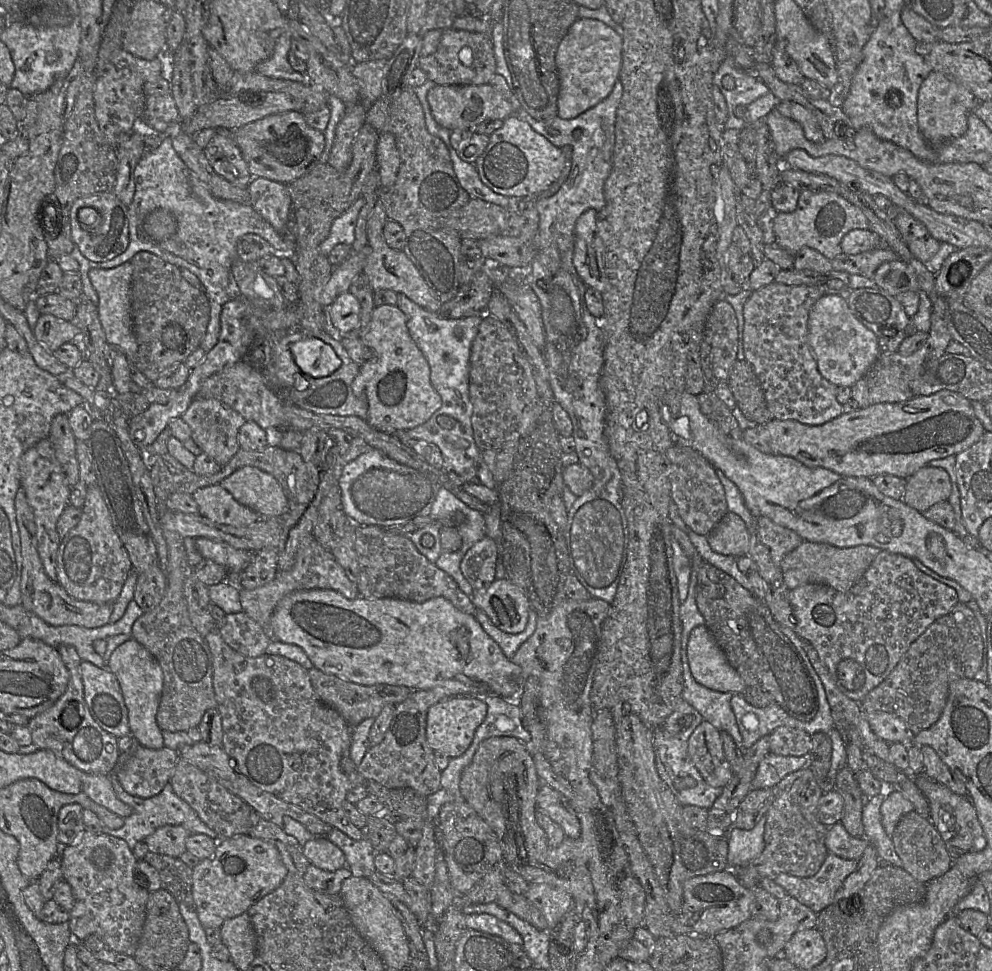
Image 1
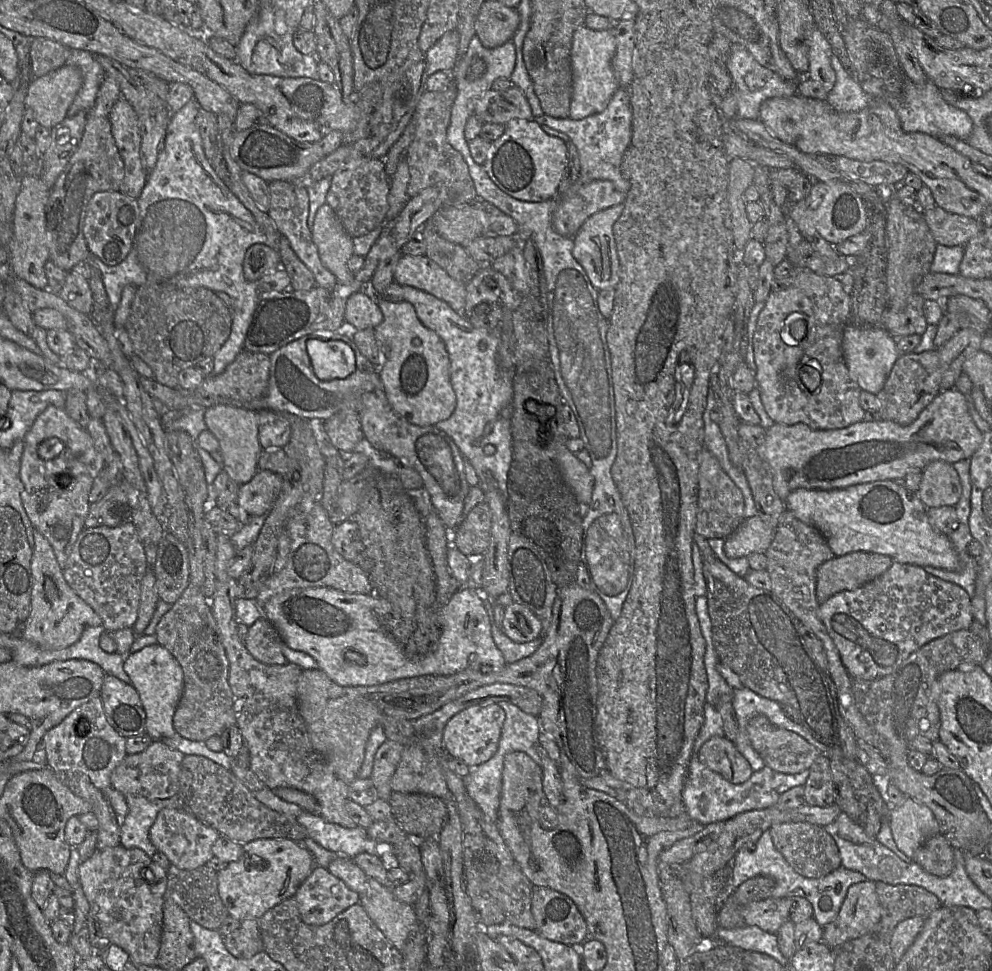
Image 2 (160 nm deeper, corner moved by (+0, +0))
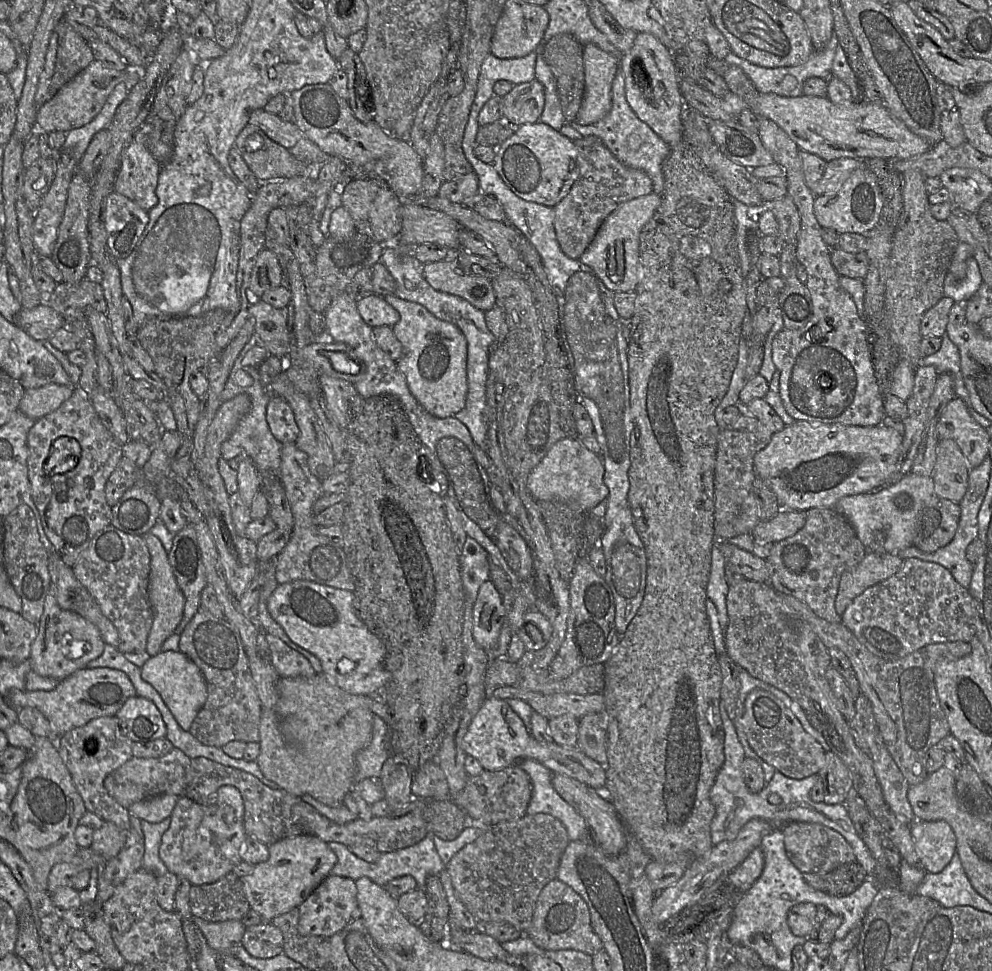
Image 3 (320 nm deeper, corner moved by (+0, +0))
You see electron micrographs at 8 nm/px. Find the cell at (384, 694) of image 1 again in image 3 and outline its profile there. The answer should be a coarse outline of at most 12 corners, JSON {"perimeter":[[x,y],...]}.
{"perimeter":[[280,678],[256,763],[285,792],[344,804],[372,737],[368,696]]}

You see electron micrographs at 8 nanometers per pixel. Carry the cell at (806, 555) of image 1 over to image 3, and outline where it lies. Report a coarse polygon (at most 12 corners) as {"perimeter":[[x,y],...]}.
{"perimeter":[[867,552],[839,582],[842,615],[866,589],[895,575],[899,554]]}

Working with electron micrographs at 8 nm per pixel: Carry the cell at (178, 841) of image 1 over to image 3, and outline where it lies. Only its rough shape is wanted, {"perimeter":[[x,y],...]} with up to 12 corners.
{"perimeter":[[179,797],[159,856],[191,885],[242,862],[244,803]]}

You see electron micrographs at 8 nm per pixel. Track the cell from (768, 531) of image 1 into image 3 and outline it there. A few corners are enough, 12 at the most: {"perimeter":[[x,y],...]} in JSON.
{"perimeter":[[833,508],[774,543],[771,587],[840,623],[842,574],[867,549]]}

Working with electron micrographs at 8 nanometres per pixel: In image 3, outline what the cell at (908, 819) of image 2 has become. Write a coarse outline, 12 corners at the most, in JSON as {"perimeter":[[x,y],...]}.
{"perimeter":[[943,820],[909,827],[920,867],[941,872],[956,854]]}

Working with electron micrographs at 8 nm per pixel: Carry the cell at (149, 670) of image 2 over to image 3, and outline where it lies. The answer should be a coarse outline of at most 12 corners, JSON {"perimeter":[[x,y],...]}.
{"perimeter":[[160,651],[140,670],[189,731],[207,699],[198,666]]}

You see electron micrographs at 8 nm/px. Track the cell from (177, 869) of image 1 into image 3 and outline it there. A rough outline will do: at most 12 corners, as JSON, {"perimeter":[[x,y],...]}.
{"perimeter":[[233,873],[191,885],[193,917],[241,920],[250,910]]}

